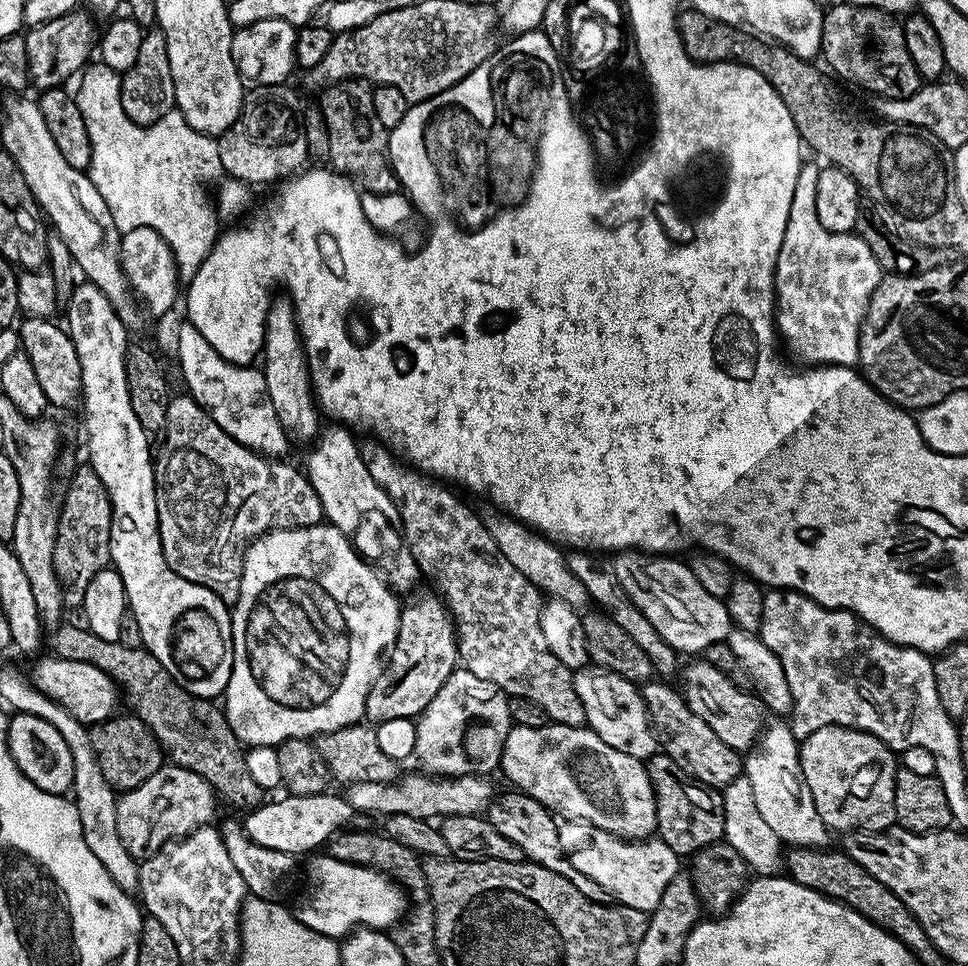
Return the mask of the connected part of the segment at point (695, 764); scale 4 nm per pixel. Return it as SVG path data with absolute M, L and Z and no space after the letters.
M648 682L643 685L644 705L648 708L648 719L652 722L652 731L656 734L663 755L674 758L682 770L686 770L701 784L707 784L713 790L723 790L742 775L741 753L734 751L698 714L690 710L683 695L671 688L671 683Z

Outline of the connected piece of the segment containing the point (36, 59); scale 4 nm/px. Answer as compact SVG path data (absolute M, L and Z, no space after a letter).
M73 10L62 14L58 18L54 18L45 24L37 24L27 29L24 41L26 42L26 58L28 59L28 79L34 85L37 84L37 89L61 87L72 75L75 77L89 63L90 57L93 55L94 49L98 44L98 28L92 25L93 17L87 11Z

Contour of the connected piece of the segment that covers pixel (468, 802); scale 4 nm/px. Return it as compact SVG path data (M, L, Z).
M431 774L401 775L391 784L358 782L346 788L346 799L353 809L362 812L380 812L381 817L394 814L414 814L414 818L435 821L446 816L475 816L483 813L494 799L494 791L483 776L453 776L441 778Z

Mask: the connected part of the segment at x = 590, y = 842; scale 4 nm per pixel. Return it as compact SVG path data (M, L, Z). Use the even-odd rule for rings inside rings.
M570 820L560 824L560 841L564 855L570 858L574 870L579 870L581 874L586 874L598 886L602 886L613 901L630 906L634 910L642 910L651 914L658 906L658 898L662 898L662 890L670 886L670 878L674 878L681 871L681 857L666 846L666 842L659 838L649 838L646 840L623 840L621 836L610 834L598 826L588 824L584 820Z

